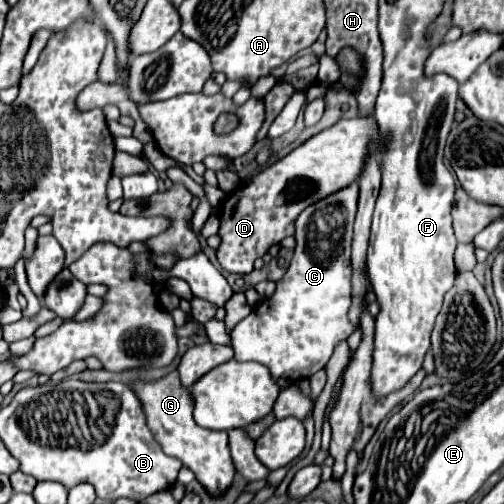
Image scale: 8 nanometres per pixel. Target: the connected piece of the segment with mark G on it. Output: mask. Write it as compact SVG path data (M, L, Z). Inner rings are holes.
M170 371L168 375L160 377L160 381L146 383L142 379L132 383L132 391L142 403L146 423L154 435L154 439L160 443L160 447L166 451L166 455L172 455L182 461L190 471L194 471L196 479L212 493L220 495L224 493L234 477L234 465L228 451L228 433L224 431L208 431L200 427L192 417L192 393L180 383L178 371Z

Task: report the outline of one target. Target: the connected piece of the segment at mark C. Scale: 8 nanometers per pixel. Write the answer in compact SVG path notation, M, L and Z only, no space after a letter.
M358 183L340 189L302 211L302 215L296 221L294 257L284 277L276 283L274 295L268 297L268 301L262 301L258 307L254 307L252 313L246 319L242 319L230 333L236 361L262 363L270 369L270 373L276 379L298 383L302 379L310 379L316 371L324 369L336 345L352 335L354 327L350 325L346 313L350 307L350 243L356 203L358 203Z

